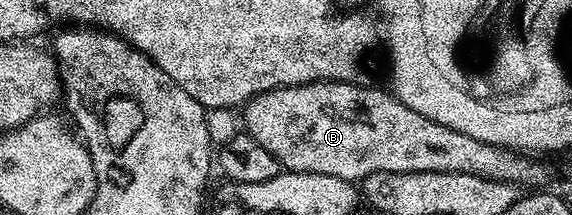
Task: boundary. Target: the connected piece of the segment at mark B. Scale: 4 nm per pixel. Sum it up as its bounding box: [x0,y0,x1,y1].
[244,81,549,187]

